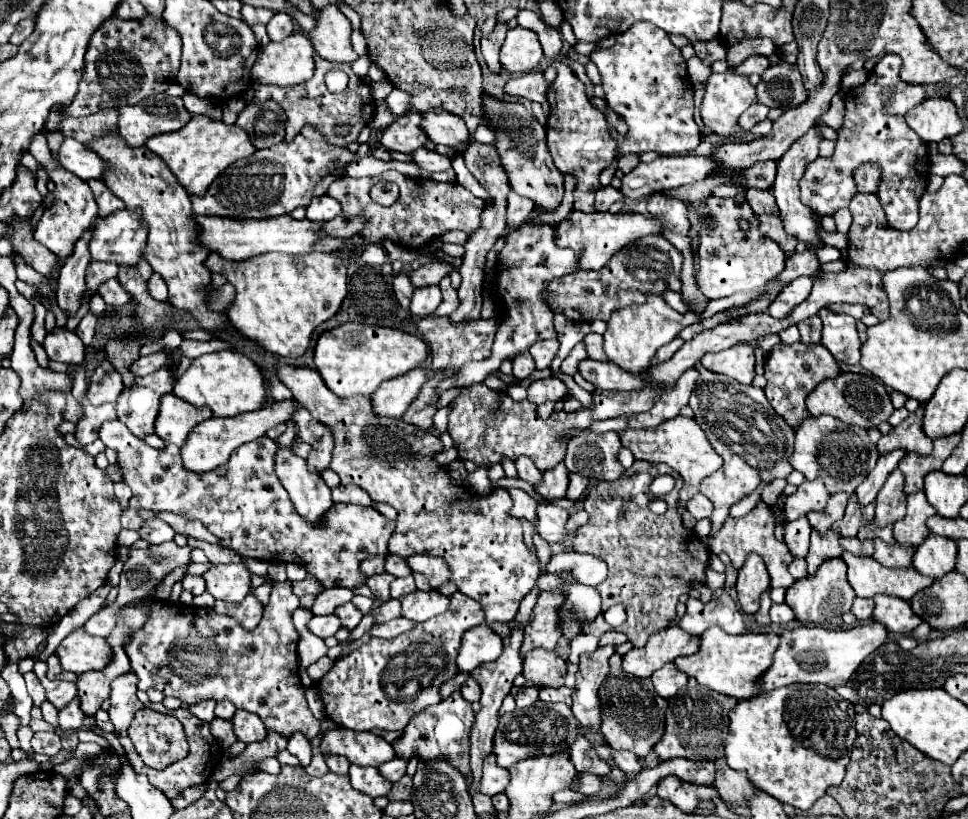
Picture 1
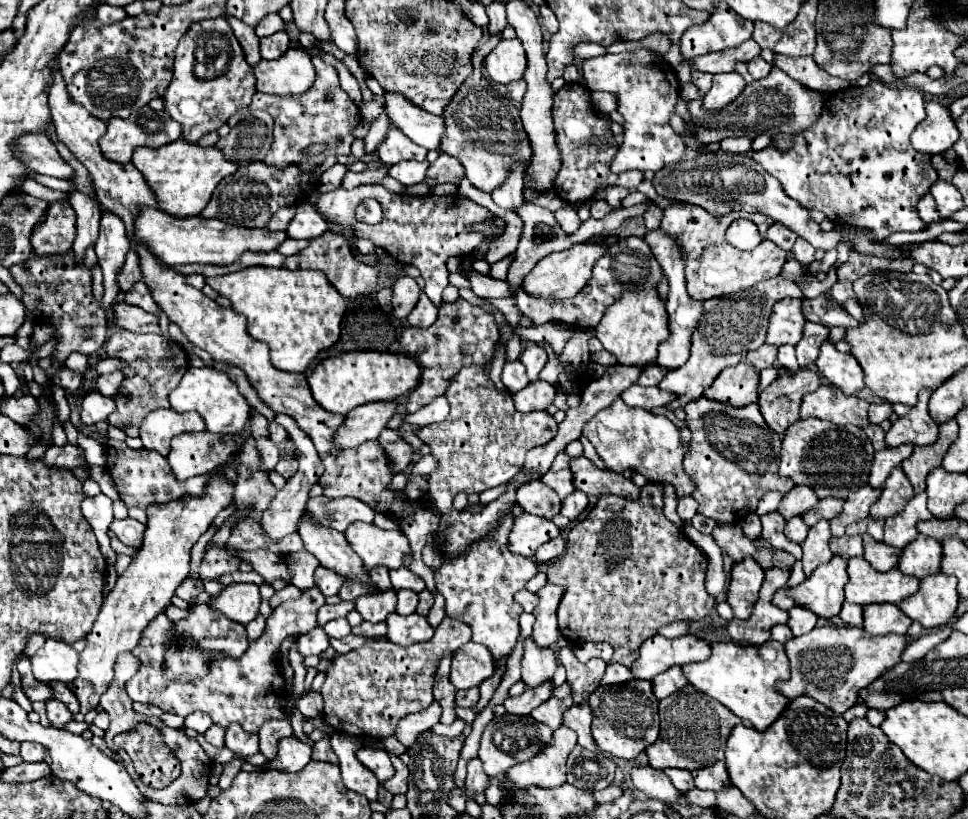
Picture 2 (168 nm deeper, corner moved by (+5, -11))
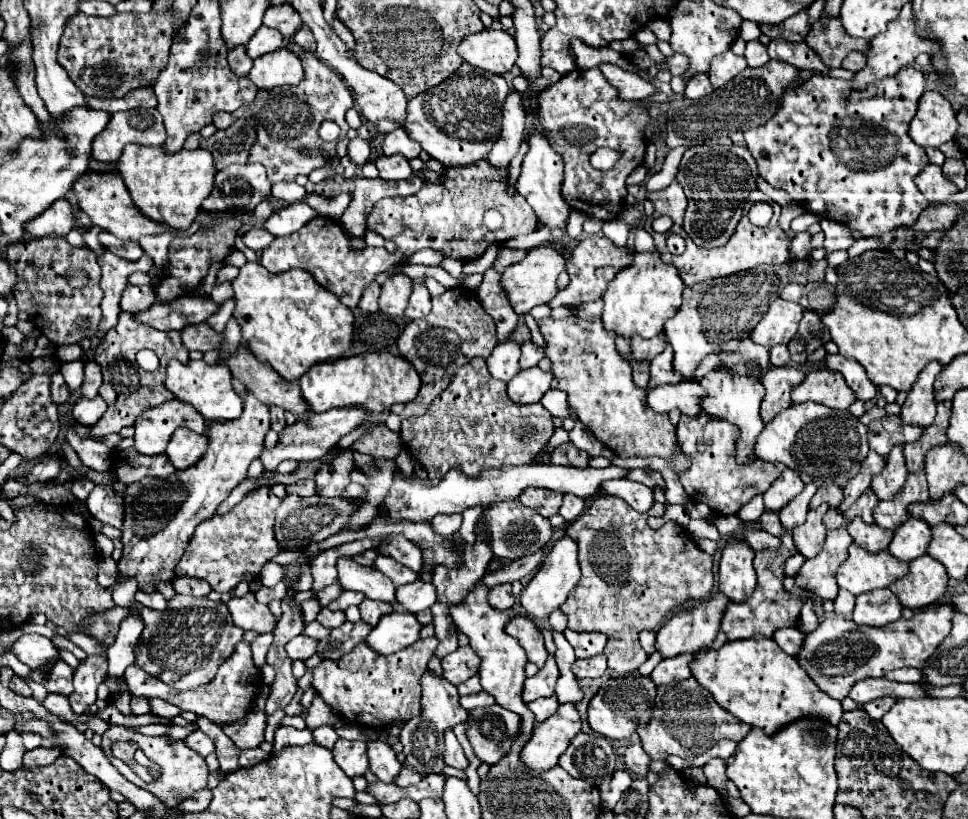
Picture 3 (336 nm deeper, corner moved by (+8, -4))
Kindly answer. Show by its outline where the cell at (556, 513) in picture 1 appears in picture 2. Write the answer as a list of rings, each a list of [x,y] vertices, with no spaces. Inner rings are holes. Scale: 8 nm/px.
[[[522,514],[514,518],[510,536],[508,536],[508,548],[512,554],[520,554],[526,558],[532,558],[536,548],[560,534],[558,526],[552,520],[538,518],[534,514]]]

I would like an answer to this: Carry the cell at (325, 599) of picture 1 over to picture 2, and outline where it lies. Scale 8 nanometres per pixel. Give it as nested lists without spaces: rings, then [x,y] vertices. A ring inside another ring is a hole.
[[[340,602],[340,604],[324,604],[318,612],[318,626],[324,626],[326,622],[334,620],[334,618],[340,618],[340,616],[346,616],[348,612],[352,612],[356,608],[354,602]]]

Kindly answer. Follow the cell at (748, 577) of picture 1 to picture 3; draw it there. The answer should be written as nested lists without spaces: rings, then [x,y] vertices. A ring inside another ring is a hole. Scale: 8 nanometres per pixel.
[[[743,541],[729,543],[723,549],[719,563],[719,591],[729,597],[729,601],[741,603],[755,591],[757,575],[753,567],[755,551]]]

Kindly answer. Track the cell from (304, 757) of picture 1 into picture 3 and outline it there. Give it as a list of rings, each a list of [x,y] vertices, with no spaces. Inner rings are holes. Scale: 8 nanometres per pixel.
[[[279,727],[275,731],[275,741],[273,741],[273,751],[271,755],[279,755],[285,747],[301,747],[313,741],[313,735],[309,729],[293,729],[293,727]]]

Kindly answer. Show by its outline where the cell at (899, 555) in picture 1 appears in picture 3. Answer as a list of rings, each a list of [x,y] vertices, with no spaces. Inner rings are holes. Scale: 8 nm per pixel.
[[[861,519],[849,521],[847,531],[859,547],[863,547],[865,551],[871,551],[871,553],[885,551],[893,539],[893,531],[881,529],[877,525],[867,525]]]

